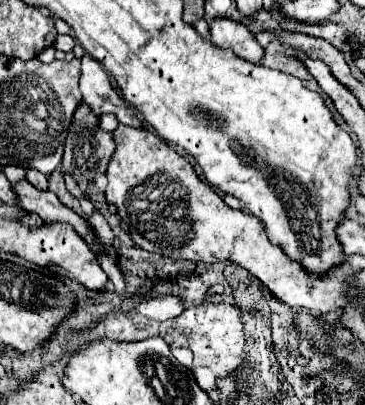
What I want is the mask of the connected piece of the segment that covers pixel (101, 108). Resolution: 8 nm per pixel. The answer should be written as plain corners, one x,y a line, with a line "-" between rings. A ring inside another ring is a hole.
82,57
82,75
80,75
80,91
84,101
94,109
94,113
112,113
116,119
130,127
144,127
142,119
134,113
130,105
114,91
104,67
92,57

